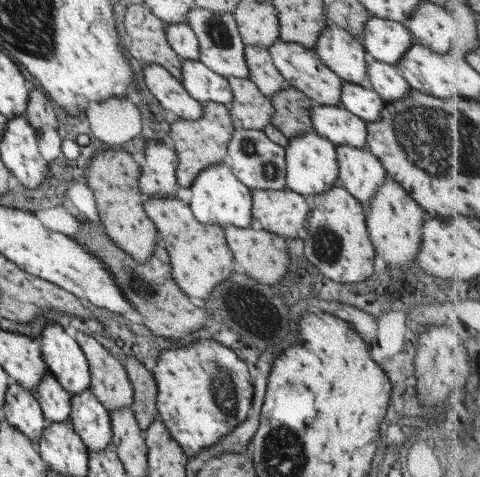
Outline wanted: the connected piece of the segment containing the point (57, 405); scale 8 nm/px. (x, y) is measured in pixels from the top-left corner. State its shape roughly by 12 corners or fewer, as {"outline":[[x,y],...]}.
{"outline":[[48,372],[32,393],[46,421],[70,419],[70,394]]}

